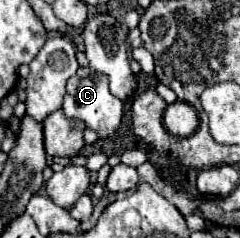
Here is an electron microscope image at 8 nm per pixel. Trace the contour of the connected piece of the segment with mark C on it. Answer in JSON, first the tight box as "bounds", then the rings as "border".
{"bounds":[62,67,122,137],"border":[[[80,67],[76,75],[68,79],[66,85],[66,95],[64,95],[64,105],[62,105],[66,117],[74,117],[86,123],[86,127],[98,131],[100,137],[110,137],[120,125],[122,119],[122,101],[114,97],[108,89],[108,79],[106,75],[90,69],[90,67]]]}

